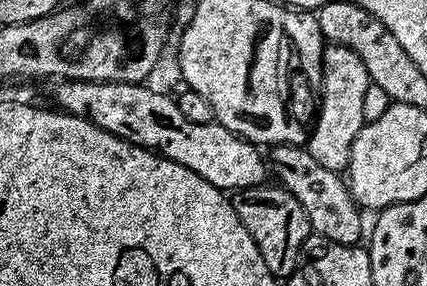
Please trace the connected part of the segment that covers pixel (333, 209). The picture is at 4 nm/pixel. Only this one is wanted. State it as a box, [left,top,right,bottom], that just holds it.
[267,143,362,245]

